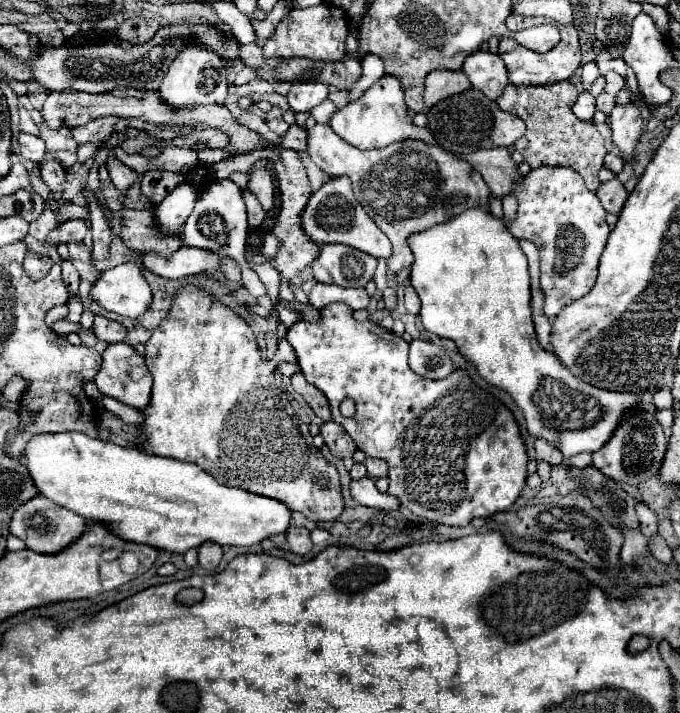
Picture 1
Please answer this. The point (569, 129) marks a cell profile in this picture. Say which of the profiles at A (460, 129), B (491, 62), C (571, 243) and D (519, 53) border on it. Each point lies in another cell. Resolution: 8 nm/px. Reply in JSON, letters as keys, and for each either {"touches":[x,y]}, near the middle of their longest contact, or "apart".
{"A":{"touches":[515,115]},"B":{"touches":[503,92]},"C":{"touches":[571,169]},"D":{"touches":[539,85]}}

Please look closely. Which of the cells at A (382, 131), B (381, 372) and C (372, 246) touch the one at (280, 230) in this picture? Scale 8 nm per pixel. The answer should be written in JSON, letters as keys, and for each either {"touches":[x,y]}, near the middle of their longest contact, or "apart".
{"A":"apart","B":{"touches":[317,320]},"C":{"touches":[302,225]}}

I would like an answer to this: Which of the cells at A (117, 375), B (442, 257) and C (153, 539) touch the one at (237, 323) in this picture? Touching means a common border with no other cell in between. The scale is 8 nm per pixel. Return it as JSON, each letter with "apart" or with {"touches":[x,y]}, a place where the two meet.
{"A":{"touches":[152,383]},"B":"apart","C":{"touches":[215,478]}}

